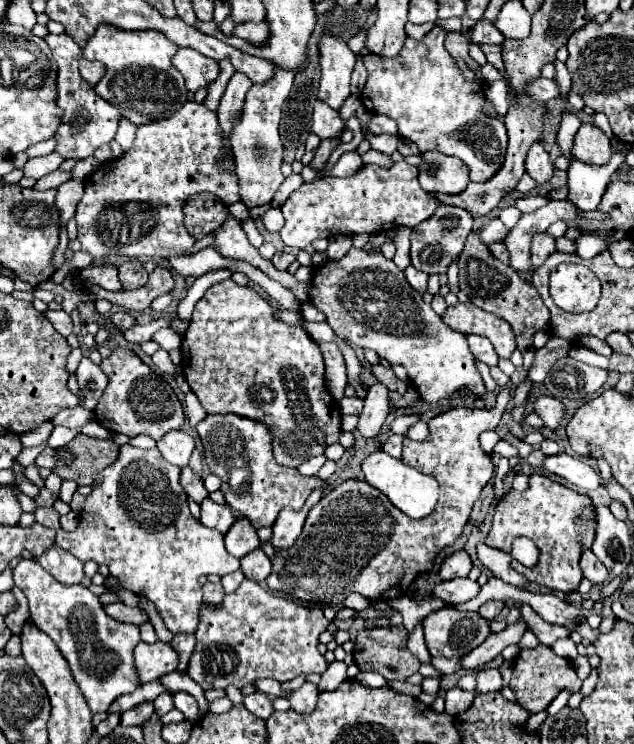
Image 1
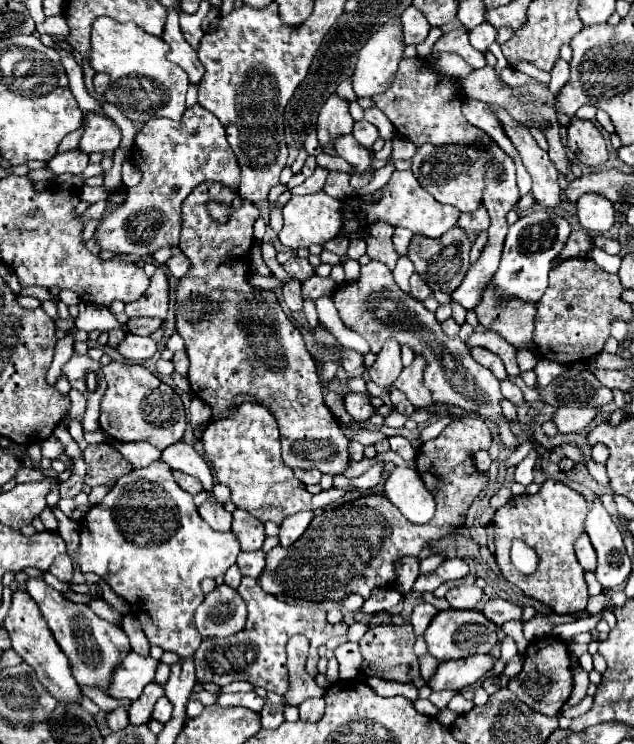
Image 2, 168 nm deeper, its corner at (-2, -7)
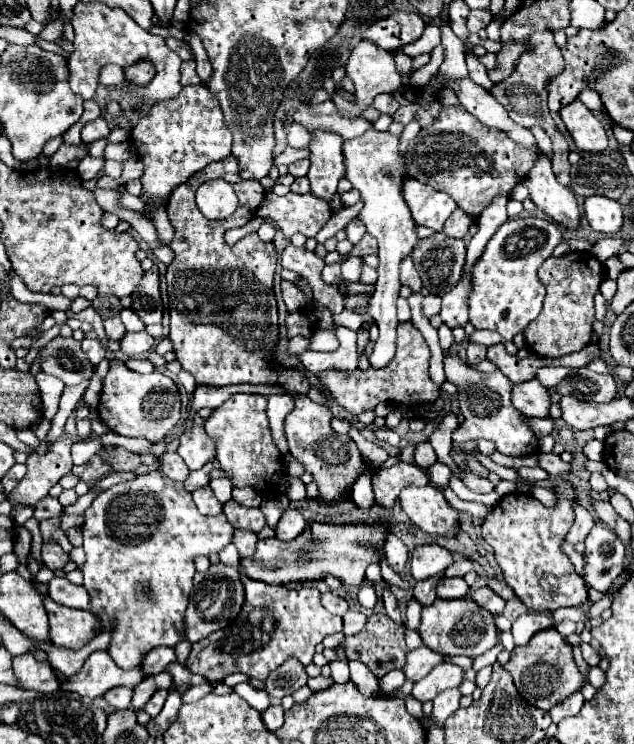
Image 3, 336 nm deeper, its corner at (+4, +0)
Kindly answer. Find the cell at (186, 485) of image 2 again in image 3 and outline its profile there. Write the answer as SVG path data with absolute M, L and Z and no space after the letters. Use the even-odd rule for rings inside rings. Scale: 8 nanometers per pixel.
M166 451L162 455L162 473L166 477L170 477L172 481L184 481L190 473L190 469L186 467L186 463L180 459L178 453L174 451Z

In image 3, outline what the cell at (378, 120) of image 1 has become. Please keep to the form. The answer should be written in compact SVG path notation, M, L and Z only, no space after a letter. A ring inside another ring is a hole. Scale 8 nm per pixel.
M332 101L316 103L316 105L300 105L294 113L294 123L300 123L310 133L312 131L330 131L340 135L344 141L360 137L368 127L372 127L366 119L344 119Z

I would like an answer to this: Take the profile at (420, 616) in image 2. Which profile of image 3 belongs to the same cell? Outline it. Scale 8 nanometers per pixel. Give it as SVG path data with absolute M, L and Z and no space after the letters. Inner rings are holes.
M428 577L424 581L416 581L414 585L414 597L420 599L420 603L426 607L436 599L436 583L438 577Z

